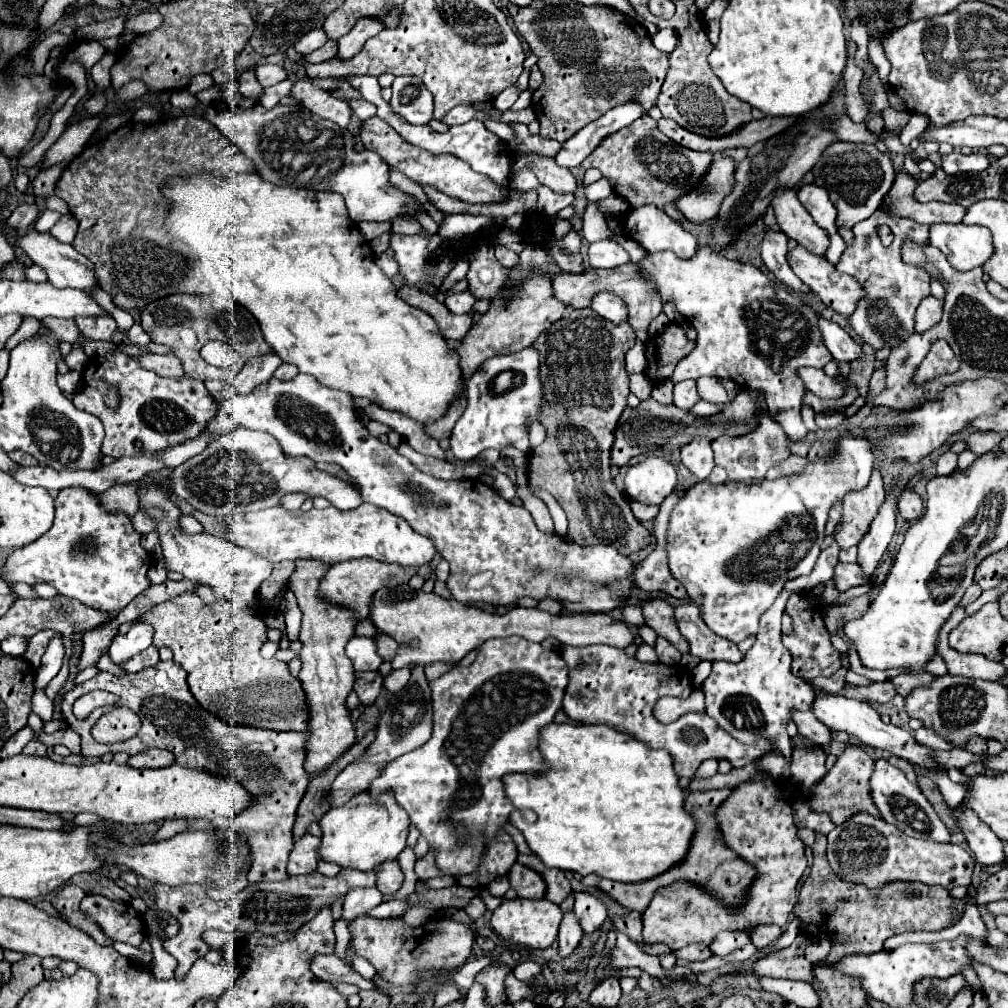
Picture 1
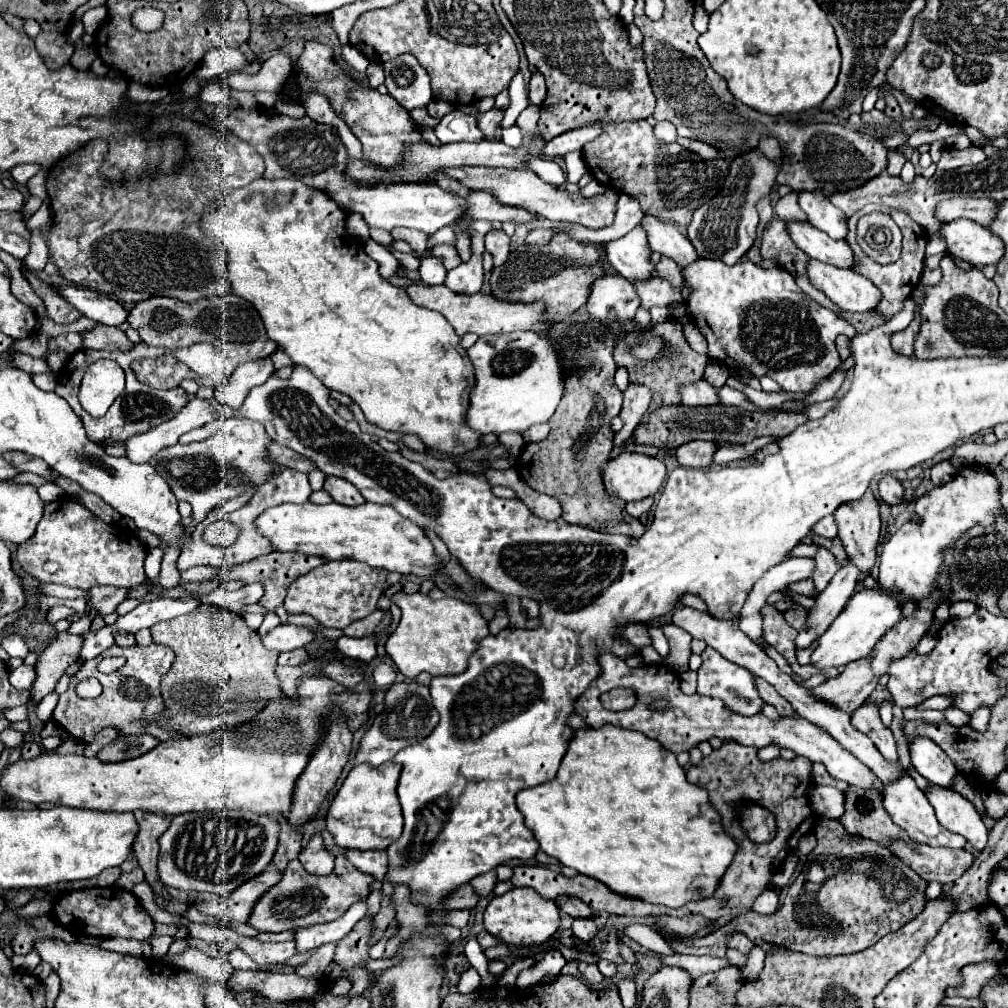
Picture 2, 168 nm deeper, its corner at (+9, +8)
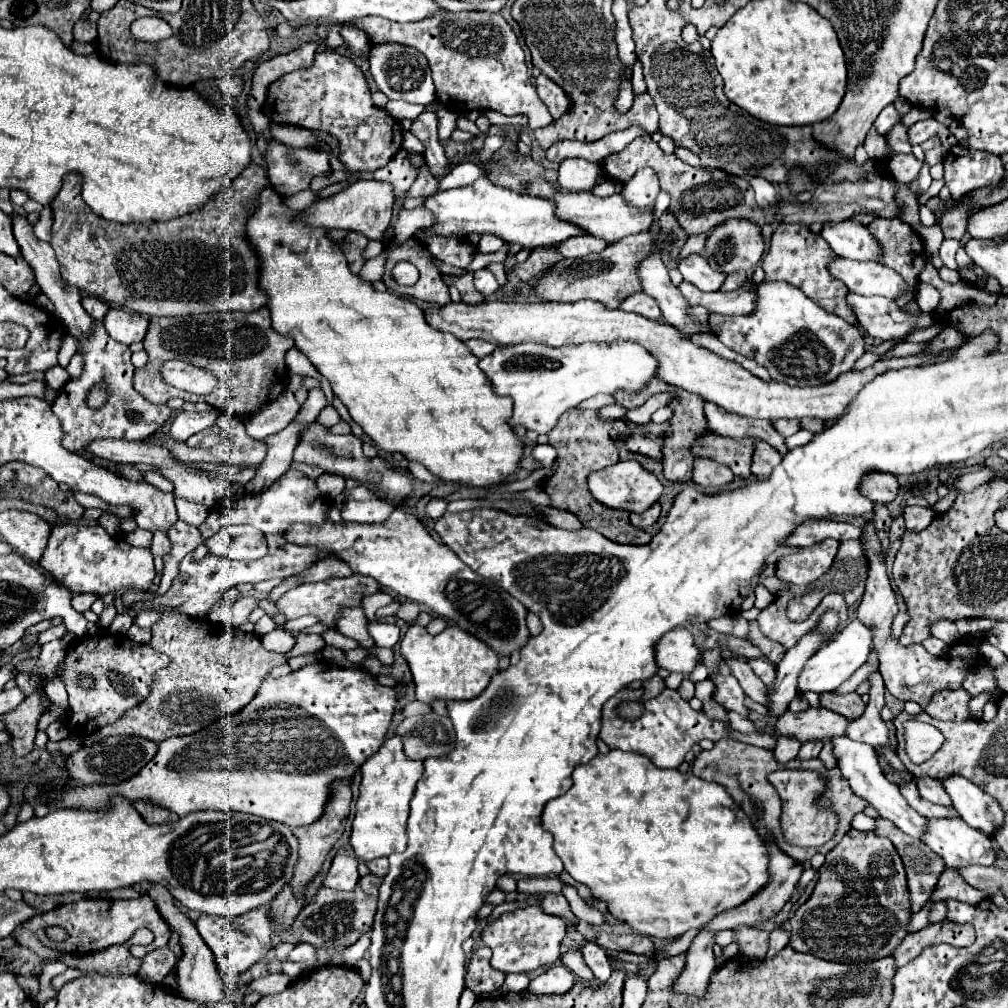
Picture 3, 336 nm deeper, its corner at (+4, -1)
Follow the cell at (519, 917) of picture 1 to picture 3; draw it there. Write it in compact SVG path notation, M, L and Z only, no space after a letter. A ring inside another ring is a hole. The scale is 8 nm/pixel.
M529 906L515 912L501 914L495 922L481 930L481 942L491 948L491 966L511 974L511 972L533 972L539 966L547 966L559 960L559 944L565 936L565 922L559 916L545 914L539 906Z

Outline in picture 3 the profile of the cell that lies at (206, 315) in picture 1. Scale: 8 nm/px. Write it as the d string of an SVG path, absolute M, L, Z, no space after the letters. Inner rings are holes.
M261 308L257 312L213 312L213 314L199 314L199 316L189 316L189 318L151 318L149 330L143 342L147 354L149 354L149 364L143 370L135 372L135 390L143 394L149 402L153 404L163 404L169 398L183 398L185 402L207 402L213 408L225 410L229 416L237 418L249 418L261 404L267 404L269 400L275 400L289 384L289 370L285 366L285 352L293 348L293 338L281 336L271 328L271 316L269 308ZM167 360L183 360L193 366L199 366L203 370L209 370L217 378L217 388L215 394L207 396L195 396L187 394L175 388L169 388L159 374L159 368Z

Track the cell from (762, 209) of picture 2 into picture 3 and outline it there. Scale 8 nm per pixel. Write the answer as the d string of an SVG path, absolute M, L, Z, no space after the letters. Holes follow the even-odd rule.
M753 176L753 178L749 178L749 184L755 190L755 198L757 198L757 204L761 210L767 210L777 200L775 186L771 182L767 182L765 178Z

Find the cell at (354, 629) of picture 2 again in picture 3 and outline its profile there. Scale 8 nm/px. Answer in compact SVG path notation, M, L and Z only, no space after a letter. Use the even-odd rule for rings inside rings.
M345 606L337 616L337 630L359 642L361 648L373 648L375 642L367 632L367 618L359 606Z

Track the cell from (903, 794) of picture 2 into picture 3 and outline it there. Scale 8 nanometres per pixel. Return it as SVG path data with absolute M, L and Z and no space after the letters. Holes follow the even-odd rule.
M961 818L929 820L923 842L951 868L963 868L971 864L993 866L997 860L995 842L983 832L967 826Z

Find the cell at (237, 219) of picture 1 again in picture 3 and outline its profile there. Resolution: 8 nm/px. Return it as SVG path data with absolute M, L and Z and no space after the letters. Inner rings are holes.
M265 186L265 190L259 196L259 210L249 216L247 220L247 238L249 242L253 242L257 254L261 256L261 280L259 286L267 292L269 296L269 310L271 310L271 320L273 320L273 328L277 332L281 332L283 336L291 336L295 340L295 346L313 362L313 366L329 380L333 394L347 406L351 418L363 428L363 432L375 442L377 448L395 454L401 452L407 460L415 460L419 464L423 464L433 476L447 480L447 482L457 482L469 488L489 488L489 486L499 486L511 480L511 476L521 468L521 460L523 460L523 448L525 442L519 440L513 432L513 428L509 428L509 416L513 412L513 400L509 400L509 396L497 396L493 392L493 386L489 384L487 376L481 372L481 368L477 366L477 358L469 352L469 348L457 340L455 336L451 336L449 332L441 332L433 326L429 326L425 322L423 310L419 306L415 306L413 302L399 298L391 292L377 292L371 288L369 282L363 282L359 276L355 276L349 266L347 260L341 252L341 248L337 248L335 242L331 242L327 238L327 230L325 228L309 228L307 224L301 224L297 220L293 220L293 210L289 210L281 196L271 186Z

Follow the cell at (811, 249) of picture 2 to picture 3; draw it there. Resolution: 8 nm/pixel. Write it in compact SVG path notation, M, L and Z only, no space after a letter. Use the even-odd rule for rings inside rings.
M835 258L829 264L829 270L835 278L845 282L851 292L861 296L885 296L889 300L897 300L897 296L903 296L909 290L905 280L895 270L879 262Z

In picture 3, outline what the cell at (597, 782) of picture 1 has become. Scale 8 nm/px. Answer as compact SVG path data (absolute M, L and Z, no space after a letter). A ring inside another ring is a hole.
M611 750L605 756L597 754L589 764L577 766L573 772L571 790L565 796L553 798L551 802L547 802L541 820L543 820L543 826L549 828L549 832L555 836L555 852L561 858L561 862L565 864L565 870L571 874L571 878L575 878L579 884L585 884L591 890L593 898L605 902L607 912L615 920L629 924L631 928L635 928L643 936L661 938L661 940L683 936L689 928L705 926L709 920L713 920L713 916L727 912L727 910L735 908L737 904L743 904L745 900L753 898L761 888L765 888L769 884L767 846L765 846L763 838L757 834L755 824L741 810L741 806L729 796L729 792L725 792L725 788L721 788L721 784L705 782L705 780L693 776L691 772L681 774L679 770L661 770L653 762L649 762L649 758L635 754L635 752Z

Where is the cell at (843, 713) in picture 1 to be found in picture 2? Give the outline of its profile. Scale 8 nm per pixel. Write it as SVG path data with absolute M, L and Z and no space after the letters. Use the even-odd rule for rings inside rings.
M914 737L908 743L908 749L914 769L922 777L926 777L932 785L946 787L950 785L952 777L958 773L952 759L928 737Z

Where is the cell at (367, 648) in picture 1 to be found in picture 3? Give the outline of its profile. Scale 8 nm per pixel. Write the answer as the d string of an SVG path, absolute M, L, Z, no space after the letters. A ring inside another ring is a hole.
M369 622L367 624L371 638L375 640L377 646L393 648L399 642L399 626L395 624L385 624L385 622Z

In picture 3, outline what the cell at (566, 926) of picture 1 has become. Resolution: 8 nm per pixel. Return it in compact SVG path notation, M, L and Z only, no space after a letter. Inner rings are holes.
M555 964L541 976L533 978L529 990L535 994L565 994L573 988L573 984L575 984L575 974L567 970L563 964Z

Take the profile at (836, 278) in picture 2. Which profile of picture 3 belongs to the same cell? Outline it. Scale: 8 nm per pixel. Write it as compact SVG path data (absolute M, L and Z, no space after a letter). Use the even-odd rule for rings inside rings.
M849 292L847 302L865 332L883 342L903 342L913 330L925 330L937 322L937 318L927 312L907 312L893 300L881 296L865 298Z

